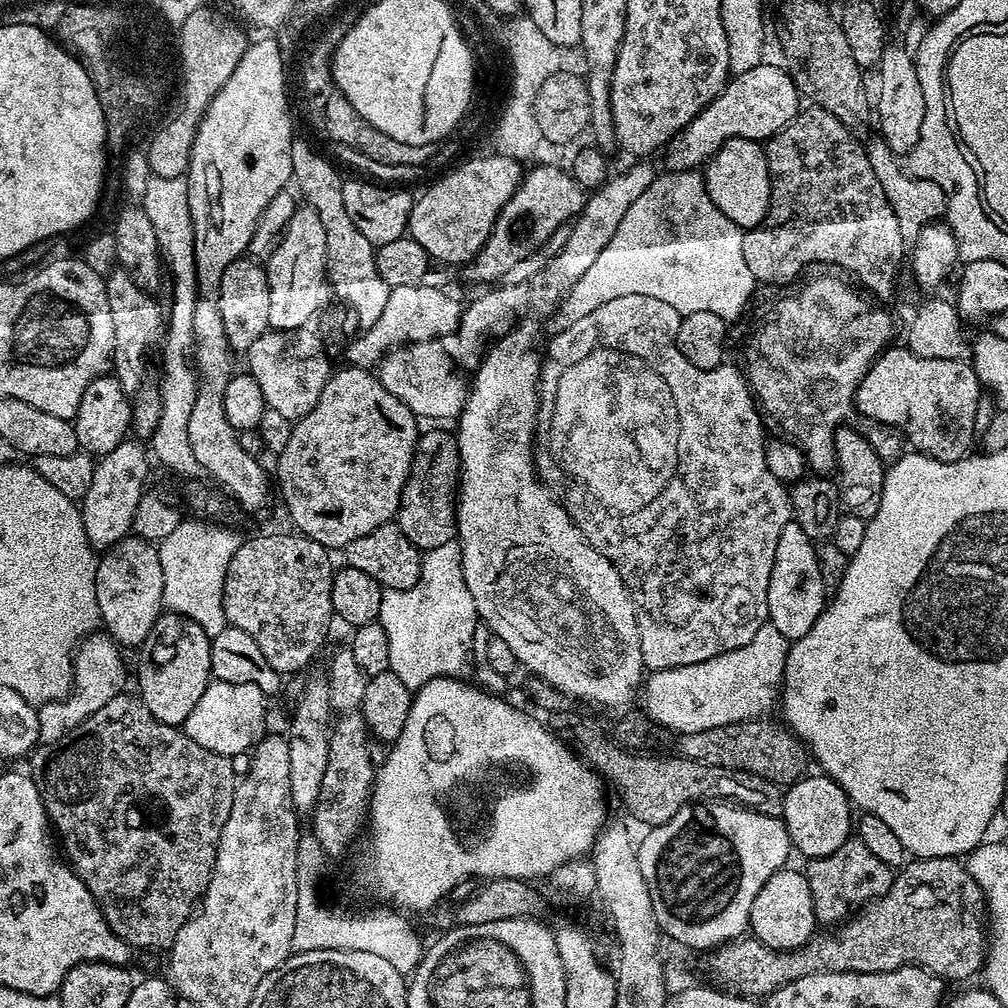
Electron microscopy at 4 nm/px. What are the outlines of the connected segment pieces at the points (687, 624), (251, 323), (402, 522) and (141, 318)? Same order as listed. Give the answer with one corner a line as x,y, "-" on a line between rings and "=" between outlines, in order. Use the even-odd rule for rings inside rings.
623,295
622,298
611,299
603,303
598,310
591,311
586,318
579,319
574,326
567,327
547,341
547,356
564,356
564,364
568,362
568,354
576,356
578,362
566,364
564,372
558,376
558,386
554,390
554,402
550,408
550,416
542,416
541,408
536,415
536,438
534,441
534,463
545,484
553,490
560,488
562,503
572,515
572,520
582,530
584,537
612,563
618,570
622,582
628,587
632,603
636,605
636,625
638,626
638,642
642,646
642,662
645,669
655,670
690,666
694,662
706,662
706,658
714,658
718,654
726,654
730,650
738,650
738,646
746,646
754,634
758,634
758,626
768,619
768,587
770,586
770,570
774,570
774,550
778,550
778,537
782,530
793,519
792,502
789,489
781,480
770,474
770,466
766,466
766,435
762,412
756,397
749,387
748,378
731,362
719,364
717,368
699,368
691,364
676,345
676,331
679,330
681,315
667,302
650,298
649,295
-
600,350
610,354
610,360
604,360
604,366
594,356
602,356
=
251,258
232,260
230,266
222,270
216,309
222,318
222,330
226,330
226,338
233,353
247,354
254,342
269,330
270,286
265,265
=
428,432
418,440
418,471
414,479
402,490
400,509
396,511
394,522
414,542
421,552
446,546
457,539
456,534
456,503
458,500
458,481
460,479
460,451
456,445
456,437
449,432
=
117,266
108,273
104,285
106,298
110,298
110,314
114,318
114,342
116,343
116,356
114,375
116,381
124,387
124,391
135,394
145,387
144,371
148,368
148,351
159,345
162,333
166,328
166,316
155,304
149,293
143,292
126,274
123,268

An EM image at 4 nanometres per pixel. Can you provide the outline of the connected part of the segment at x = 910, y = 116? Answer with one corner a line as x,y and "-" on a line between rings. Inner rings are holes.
900,44
885,45
878,65
880,88
878,98
874,100
874,114
880,128
881,139
889,144
890,149
898,156
907,155
917,144
921,136
922,122
925,118
925,99
915,59
906,54

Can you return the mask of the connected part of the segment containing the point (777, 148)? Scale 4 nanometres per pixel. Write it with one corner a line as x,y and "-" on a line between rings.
815,106
801,107
796,113
795,118
786,126
782,126
782,130
778,130
766,142
766,155
768,157
768,177
770,178
770,198
768,199
768,213
766,218
757,228
749,228
744,232
744,250
746,263
750,266
753,278
760,284
774,283
777,286
788,284
803,268
808,268
811,264
837,264
840,268
845,268
848,272
853,272
874,295
880,300
888,300
892,296
892,291
896,288
896,275
900,272
900,262
905,261
906,245
902,240
901,227
898,226
898,218
892,209
890,202
883,193
874,176
873,167
870,166
870,159
867,158
867,150
863,143
859,140
857,133
851,132
842,122
838,122
838,118
834,118
834,114
830,114
826,110

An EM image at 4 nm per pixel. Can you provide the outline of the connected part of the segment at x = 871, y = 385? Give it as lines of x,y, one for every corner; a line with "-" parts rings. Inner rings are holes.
907,346
889,347
872,362
862,382
856,387
854,408
858,413
869,416
880,426
901,432
912,443
911,447
926,456
942,462
963,460
969,455
972,435
977,435
976,415
980,412
982,385
968,360
950,361
948,358
926,358
912,353

